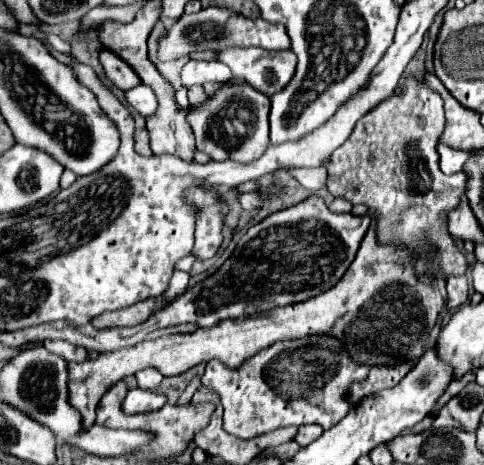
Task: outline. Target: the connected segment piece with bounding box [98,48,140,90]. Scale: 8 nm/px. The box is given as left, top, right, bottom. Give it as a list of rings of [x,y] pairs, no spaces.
[[[104,48],[104,50],[98,54],[98,58],[100,58],[100,64],[102,64],[104,72],[106,72],[106,78],[108,78],[116,88],[126,90],[126,88],[134,88],[134,86],[140,84],[138,74],[136,74],[118,54],[114,54],[112,50],[106,50],[106,48]]]

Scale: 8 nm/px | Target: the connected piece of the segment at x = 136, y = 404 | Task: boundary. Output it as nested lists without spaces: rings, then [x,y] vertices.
[[[136,388],[136,390],[130,390],[126,400],[124,400],[124,412],[150,412],[150,410],[158,410],[166,404],[166,396],[164,394],[156,394],[156,392],[150,392],[150,390],[142,390],[142,388]]]

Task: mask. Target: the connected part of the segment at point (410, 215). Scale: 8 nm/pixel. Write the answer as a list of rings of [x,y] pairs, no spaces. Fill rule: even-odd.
[[[406,78],[400,92],[382,100],[376,108],[364,114],[350,138],[330,156],[326,166],[326,188],[336,198],[346,198],[352,204],[366,204],[370,212],[380,216],[378,238],[404,242],[412,248],[426,240],[438,246],[434,264],[416,260],[416,272],[430,282],[430,274],[466,274],[468,262],[458,250],[456,240],[446,228],[446,214],[460,196],[464,196],[466,174],[444,176],[438,168],[438,136],[442,134],[444,112],[442,98],[424,78]]]

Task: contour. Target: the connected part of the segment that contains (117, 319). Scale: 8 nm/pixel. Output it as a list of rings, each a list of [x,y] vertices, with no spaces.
[[[154,298],[154,300],[144,300],[138,304],[132,304],[128,308],[122,308],[118,312],[104,312],[98,316],[98,320],[92,320],[94,326],[136,326],[142,324],[148,316],[152,316],[156,310],[162,306],[167,306],[171,301],[164,298]]]

